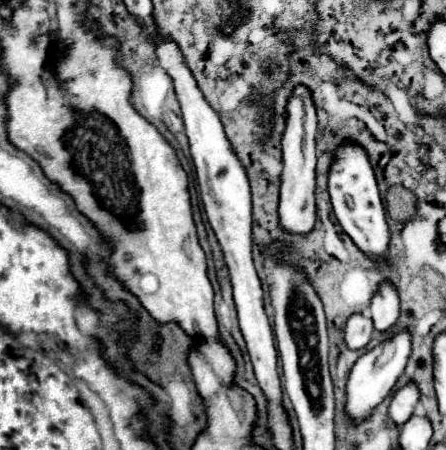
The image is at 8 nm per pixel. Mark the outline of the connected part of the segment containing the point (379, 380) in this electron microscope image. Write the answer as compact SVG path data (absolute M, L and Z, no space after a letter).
M407 330L399 332L397 336L389 338L387 342L381 342L379 346L375 346L373 350L365 352L357 362L355 366L351 368L351 374L349 374L349 380L347 380L347 388L345 388L345 394L347 394L347 402L345 402L345 414L349 416L351 424L361 424L363 420L367 420L373 412L375 406L379 406L391 392L391 388L395 386L397 378L403 374L405 370L405 364L409 360L409 354L411 354L411 336Z

